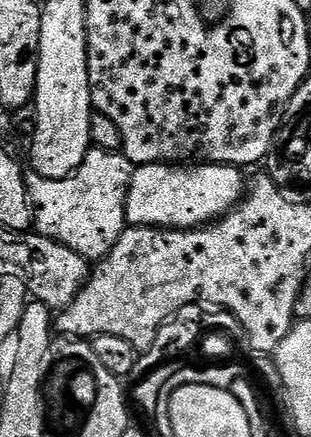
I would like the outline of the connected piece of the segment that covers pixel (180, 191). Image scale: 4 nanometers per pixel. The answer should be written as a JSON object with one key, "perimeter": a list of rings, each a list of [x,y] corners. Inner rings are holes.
{"perimeter":[[[146,163],[132,173],[126,197],[127,222],[134,227],[202,227],[228,214],[246,194],[245,172],[223,163]]]}

